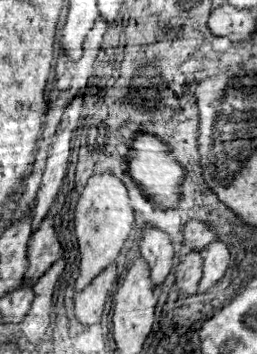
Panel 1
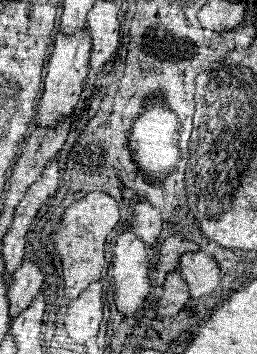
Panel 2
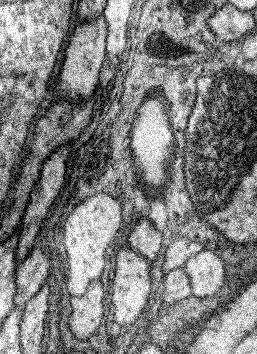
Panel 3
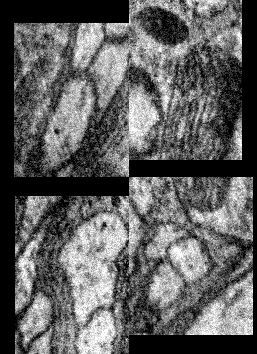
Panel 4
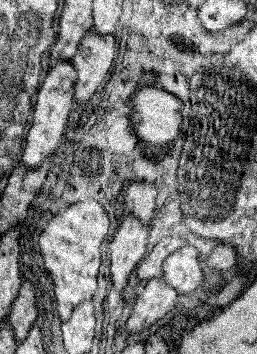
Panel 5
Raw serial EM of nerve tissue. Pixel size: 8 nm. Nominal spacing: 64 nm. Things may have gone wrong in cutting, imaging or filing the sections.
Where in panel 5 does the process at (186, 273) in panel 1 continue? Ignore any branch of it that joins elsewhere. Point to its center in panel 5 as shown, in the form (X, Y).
(157, 300)

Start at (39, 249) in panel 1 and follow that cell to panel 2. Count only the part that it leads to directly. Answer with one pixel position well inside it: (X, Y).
(28, 282)

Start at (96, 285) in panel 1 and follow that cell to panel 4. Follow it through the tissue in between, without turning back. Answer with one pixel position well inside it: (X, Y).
(94, 342)

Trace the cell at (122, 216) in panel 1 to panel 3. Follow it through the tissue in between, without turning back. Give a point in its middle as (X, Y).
(85, 234)

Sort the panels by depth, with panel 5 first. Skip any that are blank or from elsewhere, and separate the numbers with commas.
5, 4, 2, 3, 1

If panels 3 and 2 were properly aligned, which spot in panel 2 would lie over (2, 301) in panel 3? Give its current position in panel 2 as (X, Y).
(0, 302)

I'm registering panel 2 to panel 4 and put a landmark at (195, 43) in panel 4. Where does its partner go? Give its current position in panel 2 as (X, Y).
(211, 58)

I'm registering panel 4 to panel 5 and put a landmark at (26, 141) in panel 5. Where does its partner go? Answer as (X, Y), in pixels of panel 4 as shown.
(34, 165)

